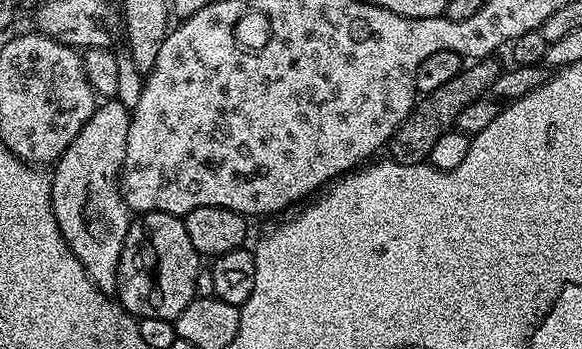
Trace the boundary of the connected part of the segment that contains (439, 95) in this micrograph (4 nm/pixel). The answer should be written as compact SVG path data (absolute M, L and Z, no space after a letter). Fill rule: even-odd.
M484 58L468 63L463 71L457 74L457 78L445 82L445 86L437 90L426 93L403 119L399 129L392 134L389 141L390 159L397 164L424 163L430 157L437 138L452 131L457 114L461 114L461 110L465 110L465 106L469 106L474 100L490 93L493 82L497 82L501 71L501 65L497 61L495 58Z

